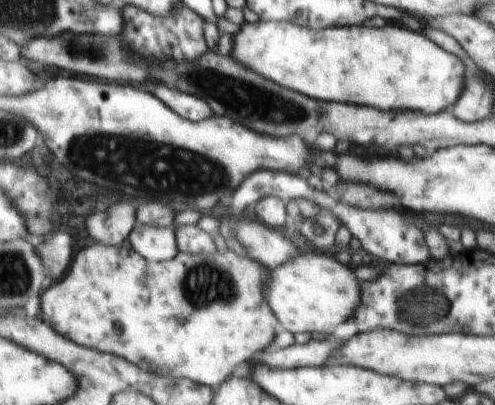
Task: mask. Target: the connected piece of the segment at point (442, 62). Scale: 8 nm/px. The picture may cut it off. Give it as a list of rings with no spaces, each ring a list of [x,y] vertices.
[[[259,21],[241,23],[235,35],[235,45],[231,55],[241,61],[247,69],[257,75],[293,91],[301,91],[311,99],[337,101],[347,105],[363,105],[379,111],[407,109],[433,115],[450,107],[460,97],[465,83],[465,67],[459,57],[443,51],[435,43],[427,41],[421,33],[405,29],[401,25],[375,27],[329,27],[329,29],[309,29],[285,21]]]

